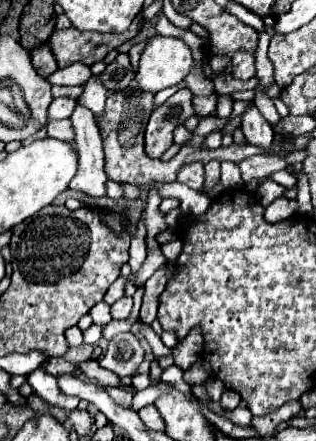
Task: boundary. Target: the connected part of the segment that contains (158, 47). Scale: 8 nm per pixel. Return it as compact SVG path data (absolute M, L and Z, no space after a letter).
M154 35L148 39L142 55L136 81L142 91L158 93L178 85L192 67L192 53L186 43L176 37Z

